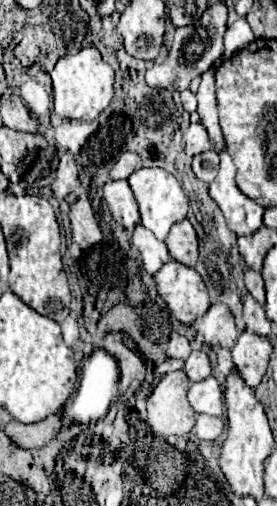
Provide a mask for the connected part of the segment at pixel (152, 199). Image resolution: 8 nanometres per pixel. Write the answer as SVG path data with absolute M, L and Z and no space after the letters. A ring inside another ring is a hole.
M140 168L140 170L130 174L128 182L130 182L132 192L136 196L136 202L140 206L142 224L148 230L152 230L158 240L166 240L166 236L170 232L170 226L176 220L186 218L186 212L188 212L188 198L182 192L180 182L170 172L166 172L162 168Z

